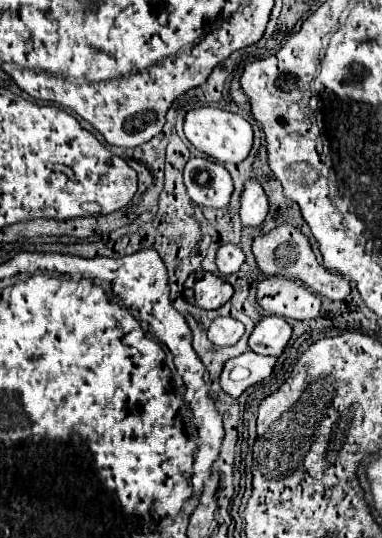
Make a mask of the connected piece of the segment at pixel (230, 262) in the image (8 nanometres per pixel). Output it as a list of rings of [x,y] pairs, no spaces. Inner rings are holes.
[[[225,243],[217,249],[217,267],[221,271],[221,275],[229,275],[229,273],[235,273],[239,271],[241,263],[245,261],[245,253],[241,251],[239,245],[233,245],[233,243]]]

